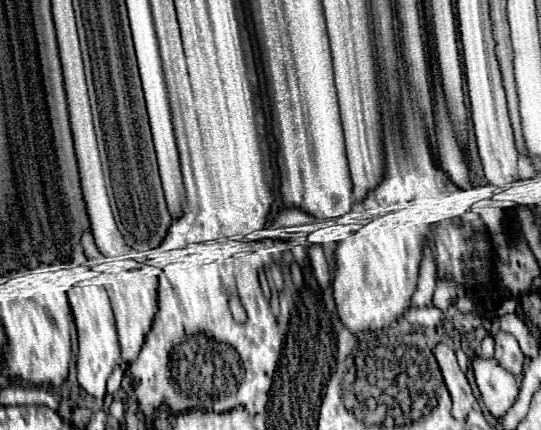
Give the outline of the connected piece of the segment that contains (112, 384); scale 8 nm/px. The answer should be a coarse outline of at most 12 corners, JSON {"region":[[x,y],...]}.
{"region":[[119,364],[107,381],[107,394],[120,389],[124,370]]}

